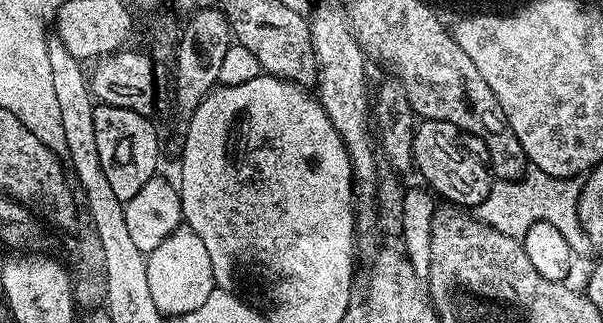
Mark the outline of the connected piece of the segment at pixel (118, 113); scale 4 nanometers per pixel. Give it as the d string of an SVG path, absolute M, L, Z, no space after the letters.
M96 104L93 111L93 131L97 131L97 151L101 155L101 171L109 179L113 195L122 202L133 199L133 195L156 176L159 165L159 137L148 118L121 107Z

